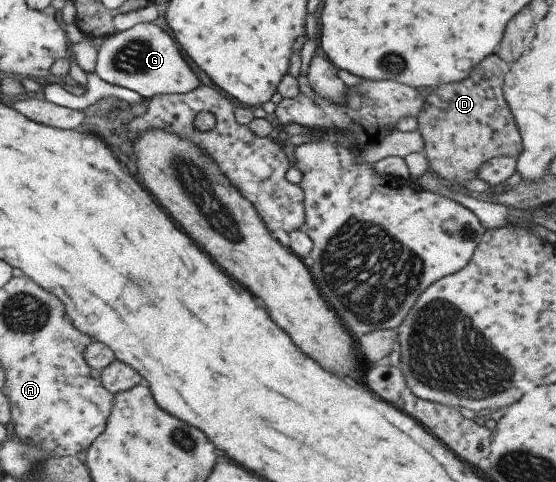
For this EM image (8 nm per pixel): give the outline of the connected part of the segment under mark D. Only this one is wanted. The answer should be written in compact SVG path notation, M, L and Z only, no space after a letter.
M497 54L487 55L478 66L474 67L472 75L467 79L437 86L426 96L427 103L417 118L417 129L423 135L426 147L424 154L429 158L432 171L453 185L463 185L479 177L480 170L491 158L501 156L516 158L521 153L522 138L501 91L503 77L509 69L509 64Z

